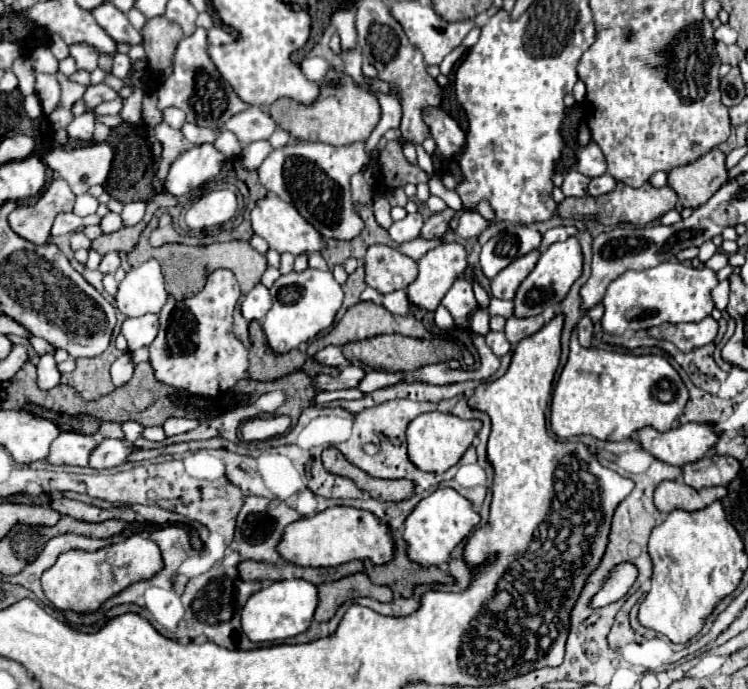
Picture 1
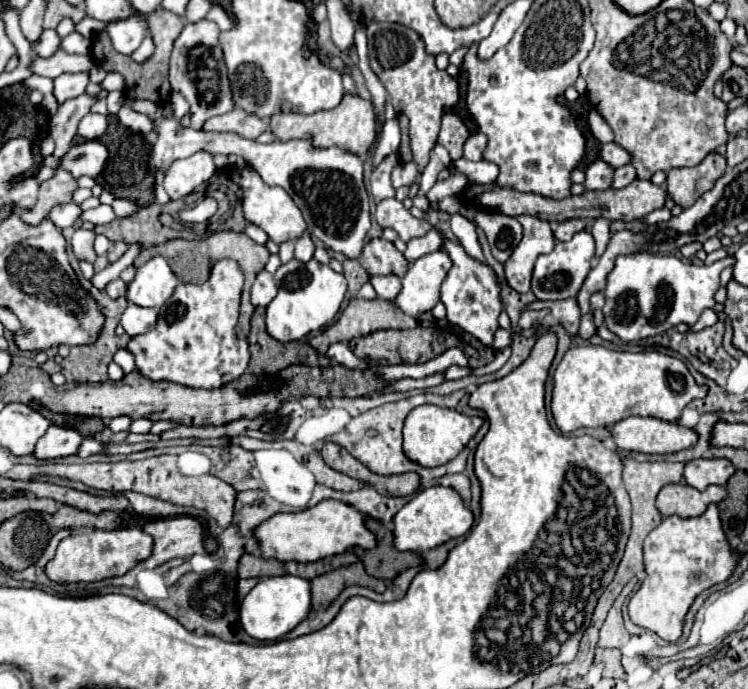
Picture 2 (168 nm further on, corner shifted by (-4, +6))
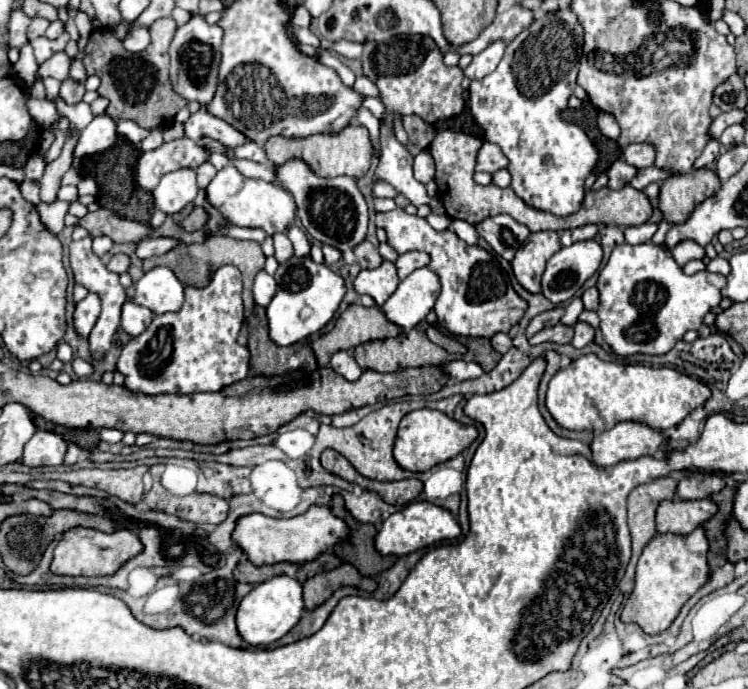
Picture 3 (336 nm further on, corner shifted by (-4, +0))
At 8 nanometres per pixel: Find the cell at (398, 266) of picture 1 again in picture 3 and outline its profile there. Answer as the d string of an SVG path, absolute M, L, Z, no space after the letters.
M363 241L361 245L357 245L353 249L353 253L355 253L355 261L361 265L361 269L377 269L383 263L381 253L369 241Z

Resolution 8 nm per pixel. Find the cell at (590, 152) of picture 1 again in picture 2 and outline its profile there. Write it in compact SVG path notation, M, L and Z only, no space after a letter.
M605 143L605 145L601 145L599 157L603 161L607 161L609 165L613 165L613 167L621 167L621 165L629 163L629 151L621 149L621 145L617 145L617 143Z

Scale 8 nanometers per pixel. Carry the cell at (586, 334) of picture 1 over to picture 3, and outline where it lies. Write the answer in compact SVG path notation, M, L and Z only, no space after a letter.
M577 323L575 325L575 335L573 335L573 341L571 341L571 345L573 347L577 347L577 349L581 349L581 347L585 347L587 343L591 343L593 341L593 335L595 335L595 331L591 329L591 325L587 325L587 323Z

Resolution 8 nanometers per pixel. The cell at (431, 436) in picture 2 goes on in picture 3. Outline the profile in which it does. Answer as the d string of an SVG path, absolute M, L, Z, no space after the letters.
M417 409L417 411L407 413L401 419L393 455L395 455L395 461L399 463L399 467L403 467L407 471L429 471L435 465L459 455L475 439L477 439L477 429L473 425L463 425L463 423L455 421L453 417L449 417L441 411L435 411L435 409Z

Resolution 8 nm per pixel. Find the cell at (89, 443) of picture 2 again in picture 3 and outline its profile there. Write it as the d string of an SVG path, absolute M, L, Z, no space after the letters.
M71 443L69 449L67 449L67 455L65 455L65 463L67 463L67 465L73 465L73 463L79 463L79 461L83 461L83 459L87 459L87 457L89 457L89 451L85 451L85 449L81 449L79 445Z

